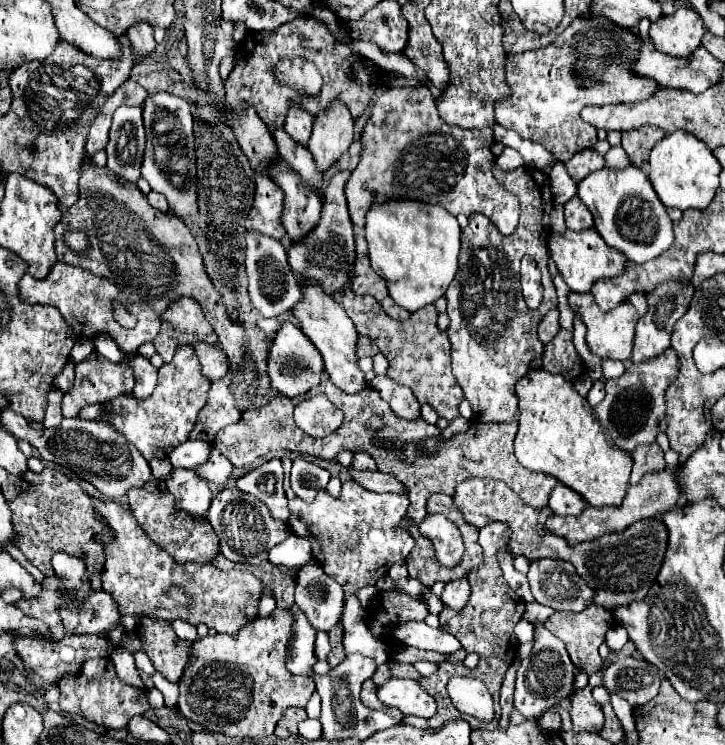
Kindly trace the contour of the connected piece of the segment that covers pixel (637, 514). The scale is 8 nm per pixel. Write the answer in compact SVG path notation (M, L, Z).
M665 468L663 472L649 472L647 476L643 476L643 480L639 484L627 488L627 496L621 506L617 506L617 508L613 508L613 506L603 506L603 508L587 506L579 516L549 516L545 522L545 532L551 532L555 536L563 536L571 546L579 544L579 542L589 542L589 540L601 538L603 534L623 532L627 526L631 526L639 520L661 516L669 508L675 508L679 498L681 498L681 492L679 492L679 482L675 480L675 468Z

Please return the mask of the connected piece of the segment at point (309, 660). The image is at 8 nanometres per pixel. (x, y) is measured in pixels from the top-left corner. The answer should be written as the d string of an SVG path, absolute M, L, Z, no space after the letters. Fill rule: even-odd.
M295 604L289 608L293 616L291 644L287 644L287 668L291 674L309 676L311 666L317 662L314 654L314 643L317 631L309 624L303 614L297 614Z

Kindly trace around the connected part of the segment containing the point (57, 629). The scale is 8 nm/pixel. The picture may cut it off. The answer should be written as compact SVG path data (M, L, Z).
M43 592L39 596L33 598L21 598L15 606L19 606L23 612L27 612L29 616L35 616L39 620L43 620L47 626L51 626L49 630L53 632L55 640L63 638L63 624L59 620L57 612L57 604L59 604L59 594L57 592Z

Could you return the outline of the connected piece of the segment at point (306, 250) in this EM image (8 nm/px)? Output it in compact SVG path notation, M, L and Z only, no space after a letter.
M337 172L331 178L331 184L325 188L325 206L321 212L321 222L309 232L309 236L289 250L289 264L293 272L299 272L305 278L315 278L325 286L325 292L335 294L339 292L349 278L353 276L355 264L355 238L353 238L353 224L347 212L347 200L343 186L349 180L351 172Z

